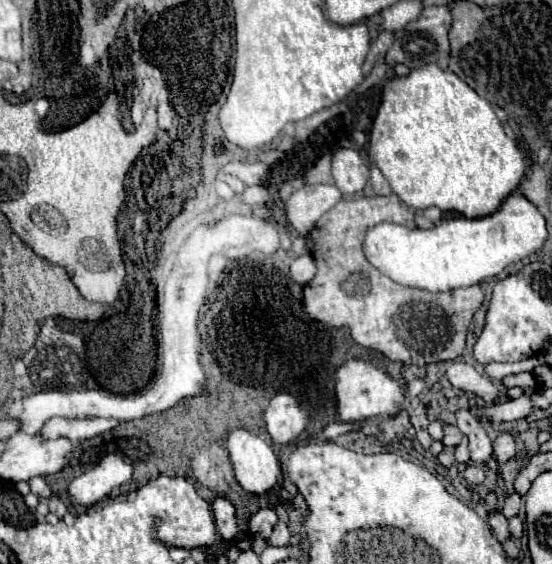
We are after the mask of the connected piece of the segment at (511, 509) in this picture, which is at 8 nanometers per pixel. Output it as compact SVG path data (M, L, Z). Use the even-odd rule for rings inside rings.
M512 492L512 494L508 494L508 498L506 498L506 502L504 502L502 514L504 514L506 518L512 518L512 516L518 514L518 510L520 510L520 496L518 496L516 492Z

